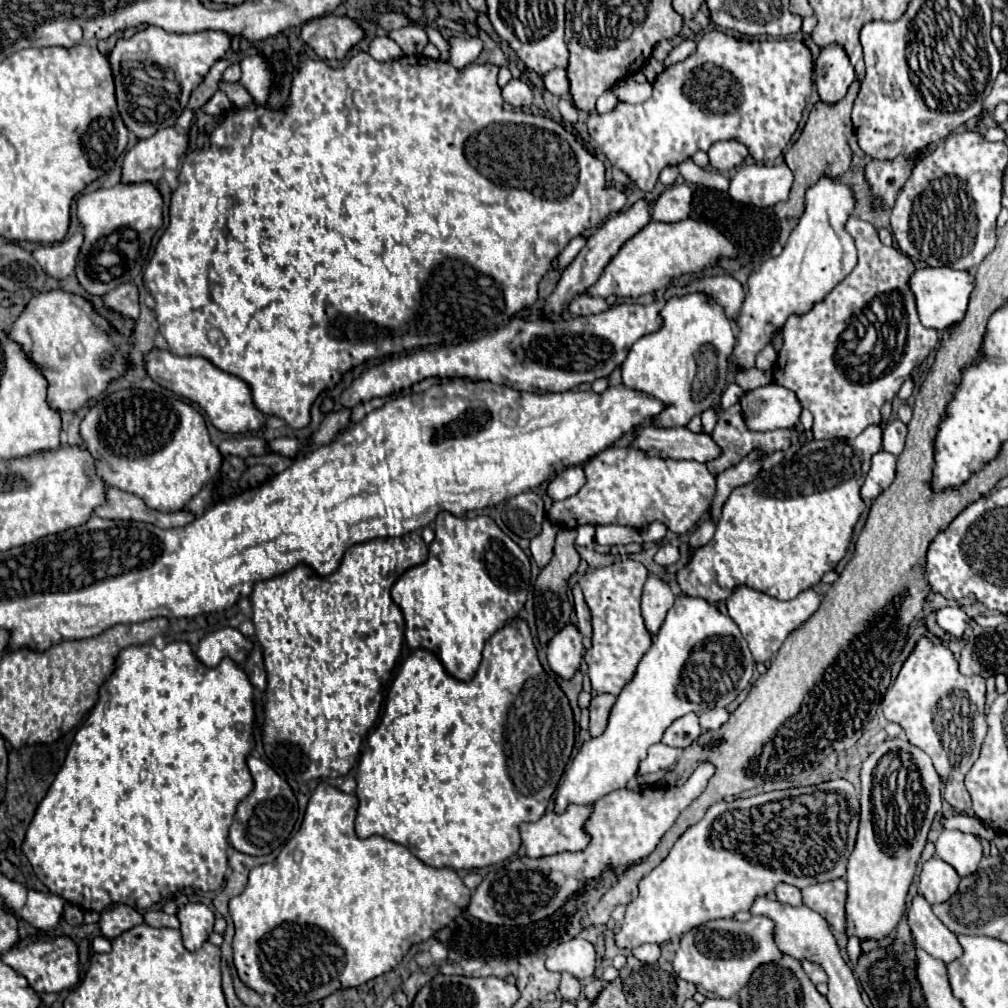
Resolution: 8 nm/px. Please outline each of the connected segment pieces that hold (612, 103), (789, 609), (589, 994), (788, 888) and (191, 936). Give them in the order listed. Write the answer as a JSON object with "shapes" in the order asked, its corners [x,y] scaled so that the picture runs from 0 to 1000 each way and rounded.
{"shapes":[[[[607,90],[599,92],[595,98],[593,98],[593,104],[591,104],[591,110],[593,112],[601,112],[601,110],[607,110],[615,100],[611,98],[611,94]]],[[[732,582],[726,588],[726,592],[720,596],[720,600],[722,600],[722,610],[732,620],[736,632],[742,636],[748,656],[762,658],[768,652],[768,648],[774,644],[778,634],[810,608],[810,604],[813,602],[813,592],[810,590],[810,586],[800,584],[786,596],[774,596],[744,582]]],[[[587,971],[587,973],[579,979],[579,987],[581,987],[581,991],[589,993],[589,991],[593,989],[593,985],[599,981],[599,977],[601,977],[599,971]]],[[[774,876],[770,880],[770,892],[774,896],[780,896],[780,898],[794,898],[796,896],[794,882],[792,880],[786,880],[786,878],[780,878],[780,876]]],[[[187,896],[177,906],[179,924],[183,939],[187,943],[196,943],[208,930],[212,922],[212,906],[200,896]]]]}

